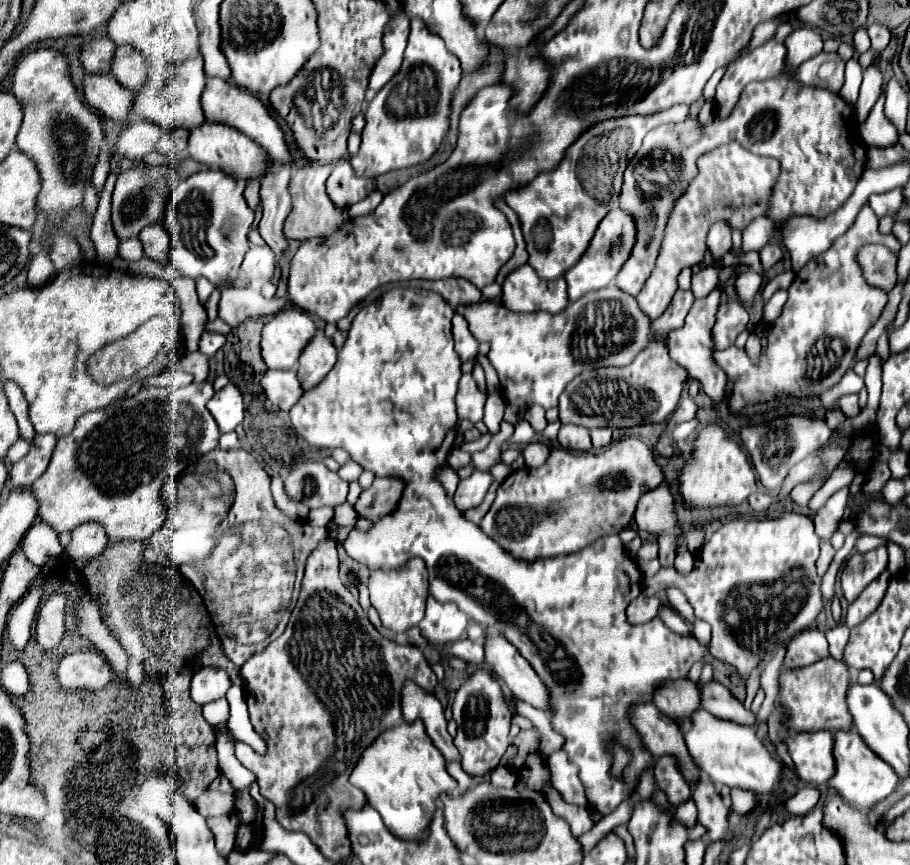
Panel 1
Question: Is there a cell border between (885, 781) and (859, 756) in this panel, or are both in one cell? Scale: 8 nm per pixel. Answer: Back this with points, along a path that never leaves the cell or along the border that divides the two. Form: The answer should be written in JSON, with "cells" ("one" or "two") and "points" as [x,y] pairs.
{"cells":"one","points":[[886,780]]}

